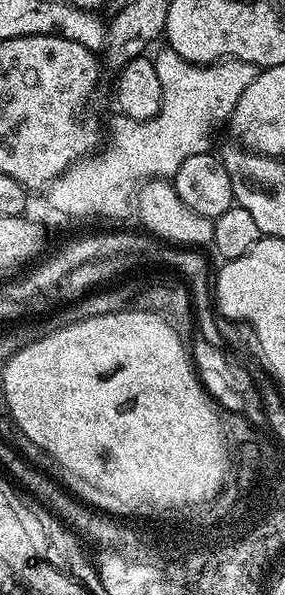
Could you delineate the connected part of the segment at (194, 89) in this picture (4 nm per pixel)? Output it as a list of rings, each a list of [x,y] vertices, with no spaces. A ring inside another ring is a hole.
[[[170,49],[162,50],[153,55],[157,78],[163,90],[163,104],[156,113],[159,119],[153,116],[155,123],[151,121],[151,127],[139,124],[143,128],[143,143],[139,143],[139,151],[131,151],[131,163],[135,163],[135,155],[147,155],[147,159],[151,159],[151,167],[139,167],[143,175],[173,177],[177,169],[181,169],[179,159],[183,159],[183,155],[193,157],[208,154],[211,130],[218,123],[226,124],[230,120],[237,101],[258,77],[260,68],[240,59],[200,65],[185,61]]]

